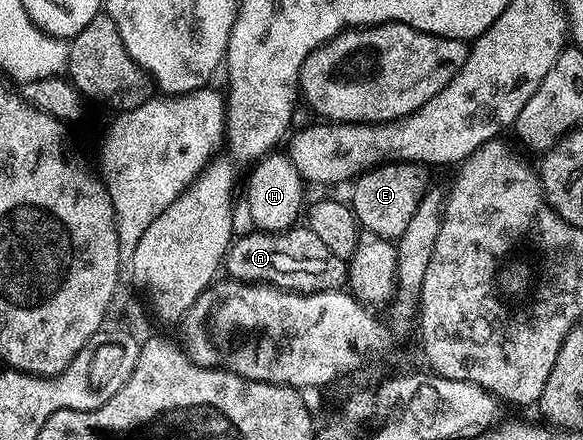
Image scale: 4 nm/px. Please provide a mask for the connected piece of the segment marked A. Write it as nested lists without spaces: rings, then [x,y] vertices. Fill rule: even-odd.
[[[294,226],[286,232],[256,230],[236,237],[225,255],[223,272],[242,284],[270,285],[295,293],[335,291],[347,280],[346,261],[335,258],[331,249],[307,226]]]

